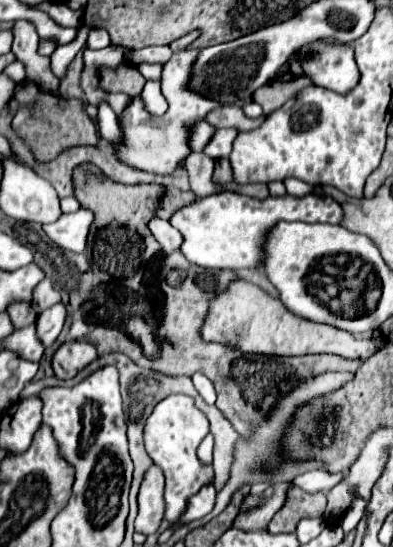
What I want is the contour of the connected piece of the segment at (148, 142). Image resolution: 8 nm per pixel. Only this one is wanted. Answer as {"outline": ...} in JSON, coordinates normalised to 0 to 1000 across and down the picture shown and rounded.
{"outline":[[[501,90],[496,93],[455,93],[455,97],[440,97],[440,104],[420,115],[410,159],[415,159],[415,174],[425,177],[430,203],[415,214],[379,210],[364,199],[364,185],[354,177],[344,177],[333,185],[333,192],[303,210],[303,229],[308,229],[308,239],[318,243],[318,261],[293,265],[293,272],[308,287],[308,294],[318,294],[349,309],[430,320],[481,283],[481,269],[476,269],[481,225],[511,221],[537,199],[562,196],[562,188],[537,185],[496,166],[481,166],[481,159],[476,159],[481,137],[486,137],[486,119],[491,119],[501,97],[506,97]]]}

